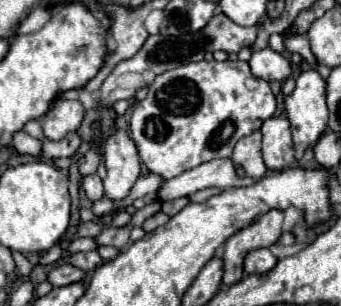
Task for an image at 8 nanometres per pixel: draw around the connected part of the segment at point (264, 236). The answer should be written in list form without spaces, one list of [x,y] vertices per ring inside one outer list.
[[[270,209],[264,213],[258,221],[252,225],[240,229],[232,237],[228,237],[224,249],[222,249],[222,259],[224,259],[224,285],[238,283],[242,279],[242,263],[244,257],[250,249],[258,247],[272,247],[280,235],[282,235],[282,219],[284,211],[280,209]]]

